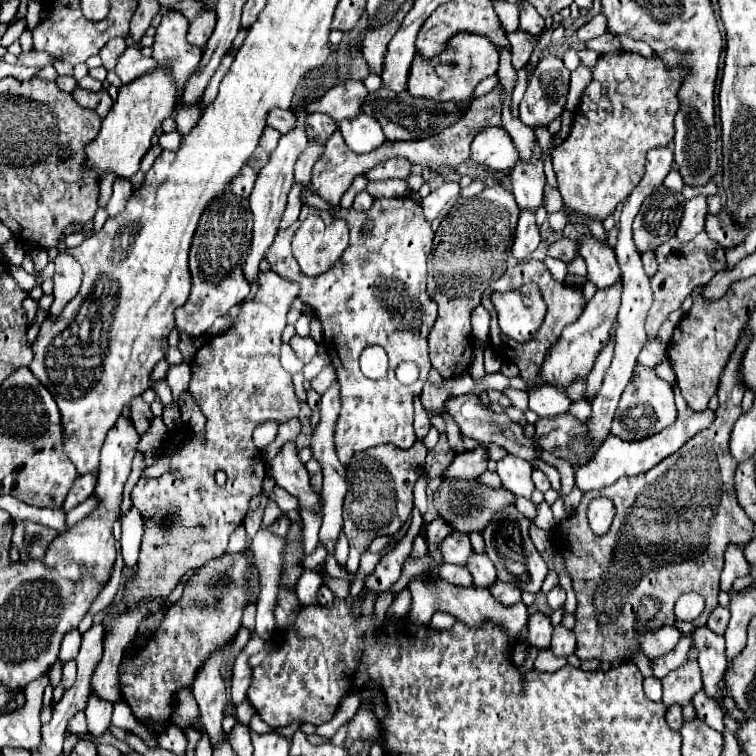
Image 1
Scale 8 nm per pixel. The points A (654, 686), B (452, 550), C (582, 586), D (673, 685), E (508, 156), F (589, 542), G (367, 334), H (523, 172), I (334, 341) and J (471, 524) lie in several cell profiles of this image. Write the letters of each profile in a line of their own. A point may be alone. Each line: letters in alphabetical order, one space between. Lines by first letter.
A
B
C F
D
E
G I
H
J

